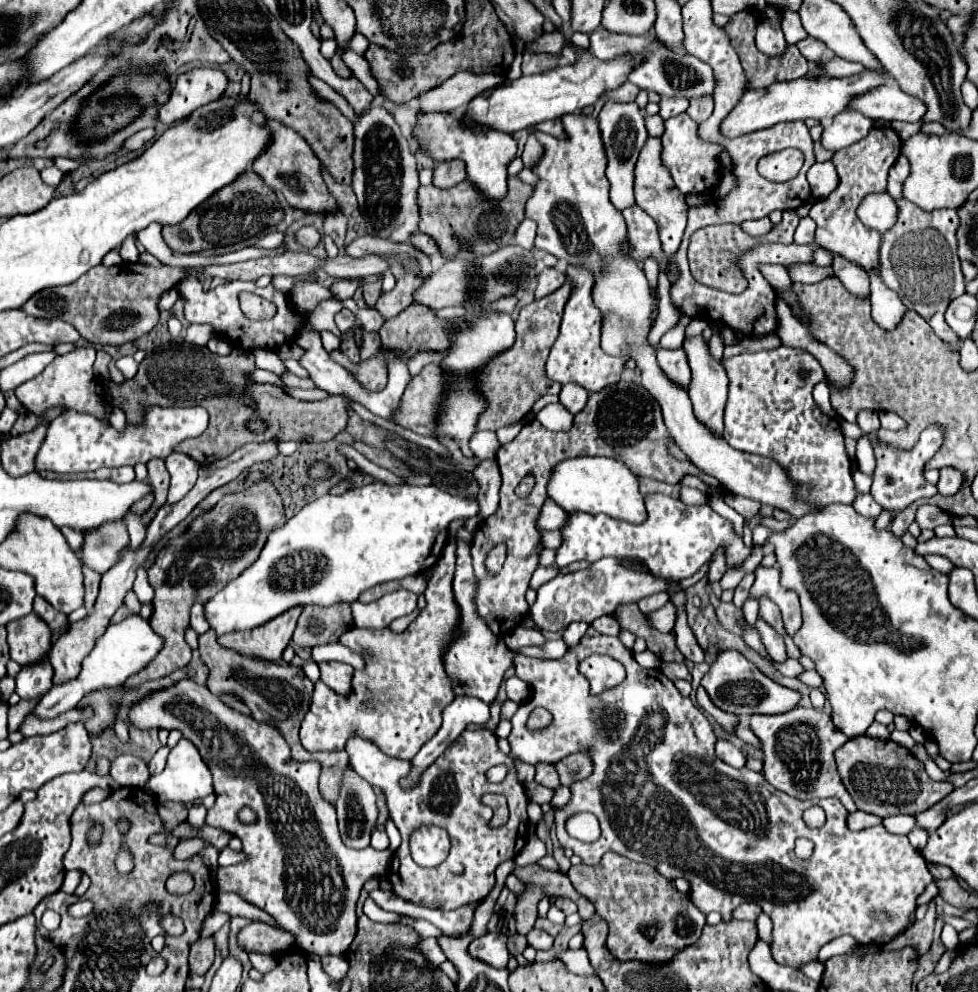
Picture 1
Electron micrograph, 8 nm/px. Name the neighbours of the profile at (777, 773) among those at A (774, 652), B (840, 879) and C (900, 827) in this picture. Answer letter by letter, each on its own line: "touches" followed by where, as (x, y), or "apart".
A: apart
B: touches (784, 792)
C: apart

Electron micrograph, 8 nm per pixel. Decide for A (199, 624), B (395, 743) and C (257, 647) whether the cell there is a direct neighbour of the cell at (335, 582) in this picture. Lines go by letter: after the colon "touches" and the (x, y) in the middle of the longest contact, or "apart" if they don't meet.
A: touches (206, 617)
B: touches (441, 553)
C: touches (262, 623)

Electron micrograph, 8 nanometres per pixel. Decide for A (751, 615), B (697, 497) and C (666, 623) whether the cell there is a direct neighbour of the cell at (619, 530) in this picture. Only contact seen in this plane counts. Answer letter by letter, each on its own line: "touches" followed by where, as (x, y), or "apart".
A: apart
B: touches (691, 504)
C: apart

